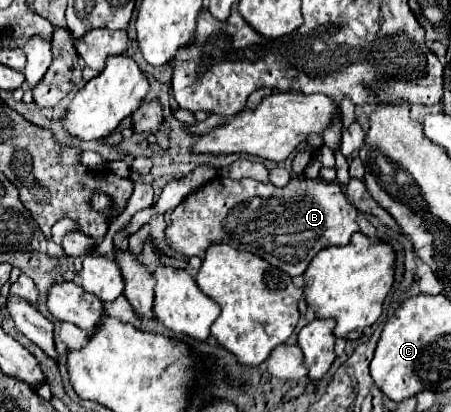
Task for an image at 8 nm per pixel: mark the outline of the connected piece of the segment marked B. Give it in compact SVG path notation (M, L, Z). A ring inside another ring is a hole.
M214 177L204 187L198 187L192 191L170 215L170 225L166 227L166 243L172 251L184 255L184 257L200 257L204 259L204 253L214 243L226 243L238 251L250 251L274 267L286 271L290 277L302 275L312 261L312 257L328 247L328 245L346 245L350 241L350 235L358 231L356 225L356 207L348 203L344 191L336 181L316 181L316 179L302 179L292 177L292 181L286 187L276 187L272 183L260 183L254 179L228 179L228 177Z

